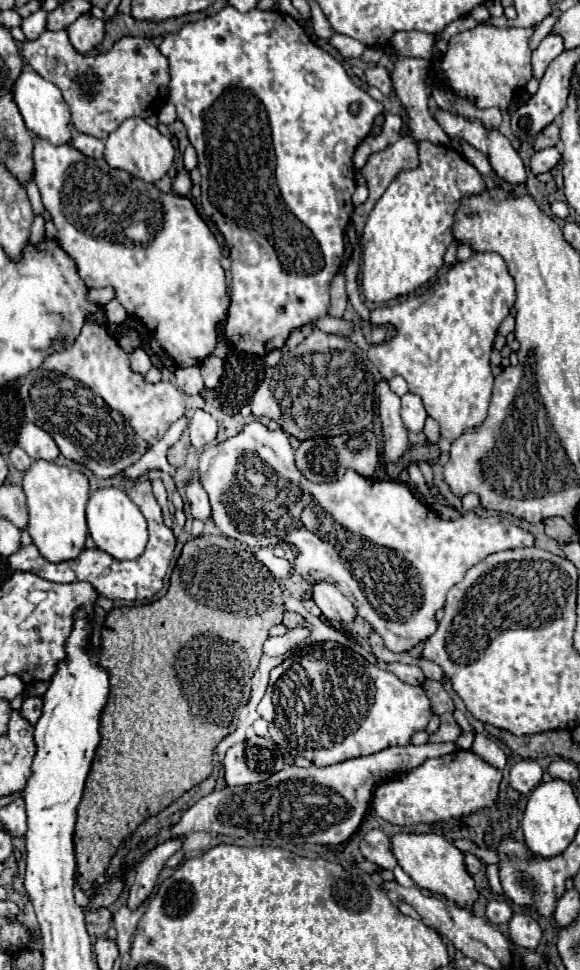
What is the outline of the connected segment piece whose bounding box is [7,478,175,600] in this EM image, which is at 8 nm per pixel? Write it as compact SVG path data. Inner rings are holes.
M139 478L139 480L131 482L127 494L137 504L137 508L141 510L141 514L145 516L147 526L149 526L149 542L147 542L145 552L139 558L135 558L131 562L117 564L117 560L113 556L109 556L107 552L91 548L91 550L83 550L75 560L53 564L53 562L47 562L33 544L29 544L29 546L19 548L15 554L11 554L7 558L7 564L13 570L33 572L33 574L37 574L37 576L41 576L45 580L51 580L51 582L67 584L67 582L85 580L95 588L97 594L107 596L111 600L145 600L145 598L155 596L163 588L163 578L165 578L165 572L169 568L171 554L173 554L173 548L175 548L175 536L173 536L171 528L167 528L163 524L161 508L159 508L159 504L157 504L157 500L155 500L155 496L151 492L151 482L147 478Z

